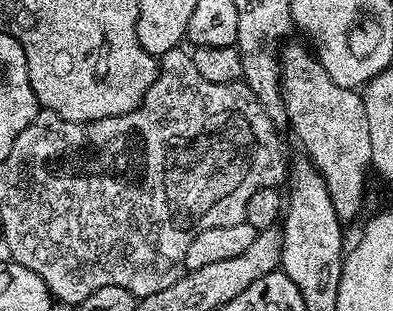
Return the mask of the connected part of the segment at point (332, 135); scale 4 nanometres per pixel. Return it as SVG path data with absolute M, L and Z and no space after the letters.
M284 44L279 66L289 129L299 136L304 151L308 153L304 154L327 184L333 211L337 211L340 221L350 223L363 209L367 173L372 172L371 135L365 103L355 89L338 86L306 44L291 44Z

